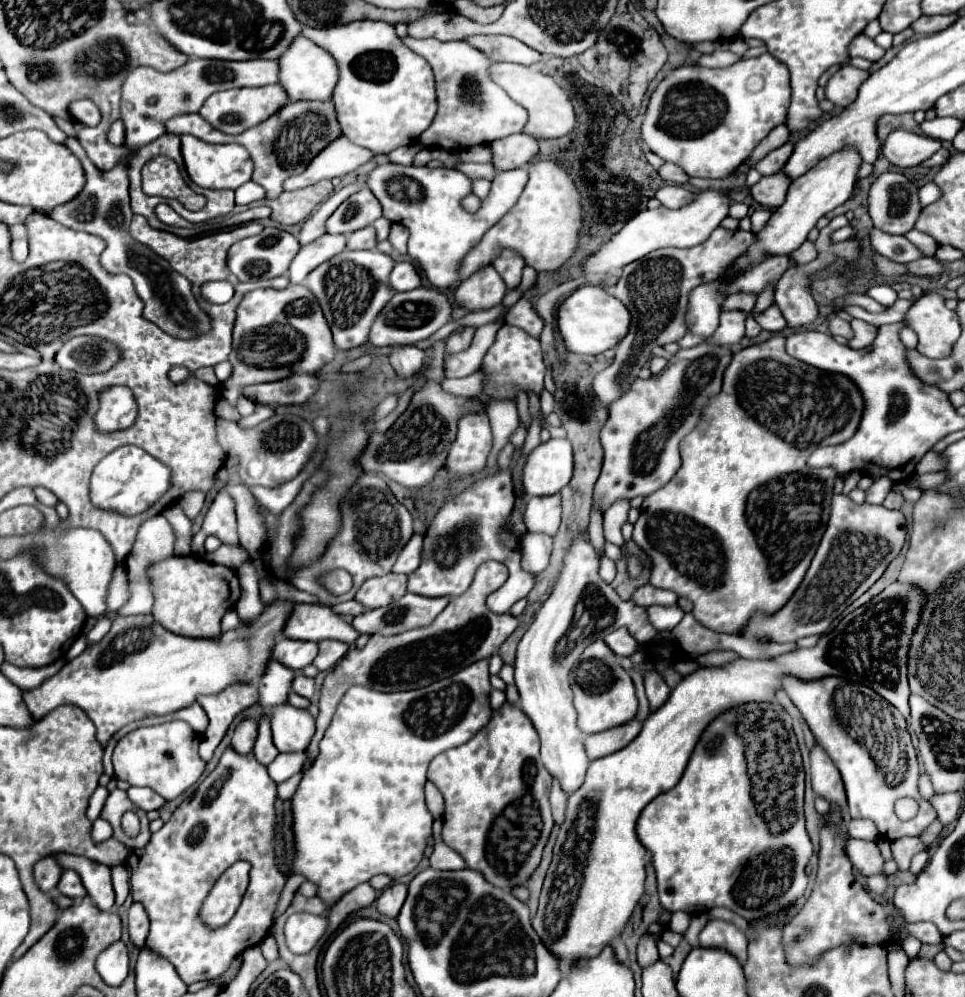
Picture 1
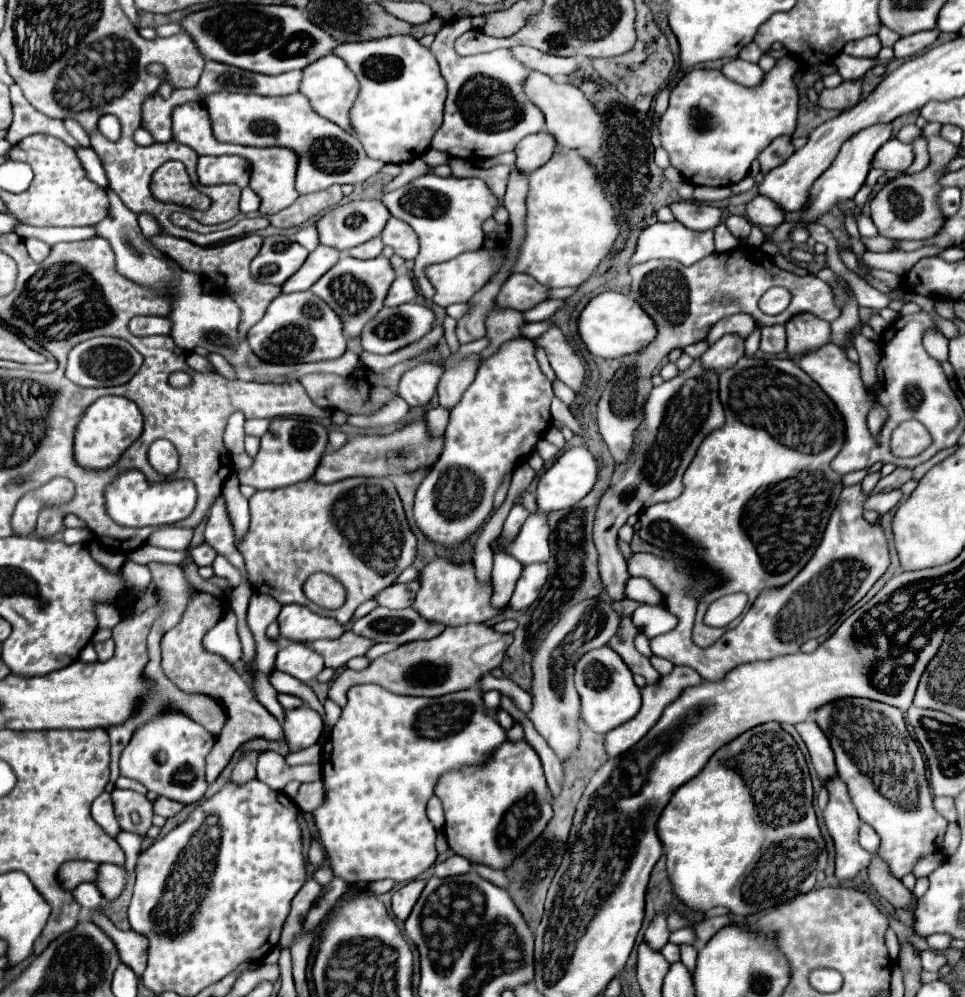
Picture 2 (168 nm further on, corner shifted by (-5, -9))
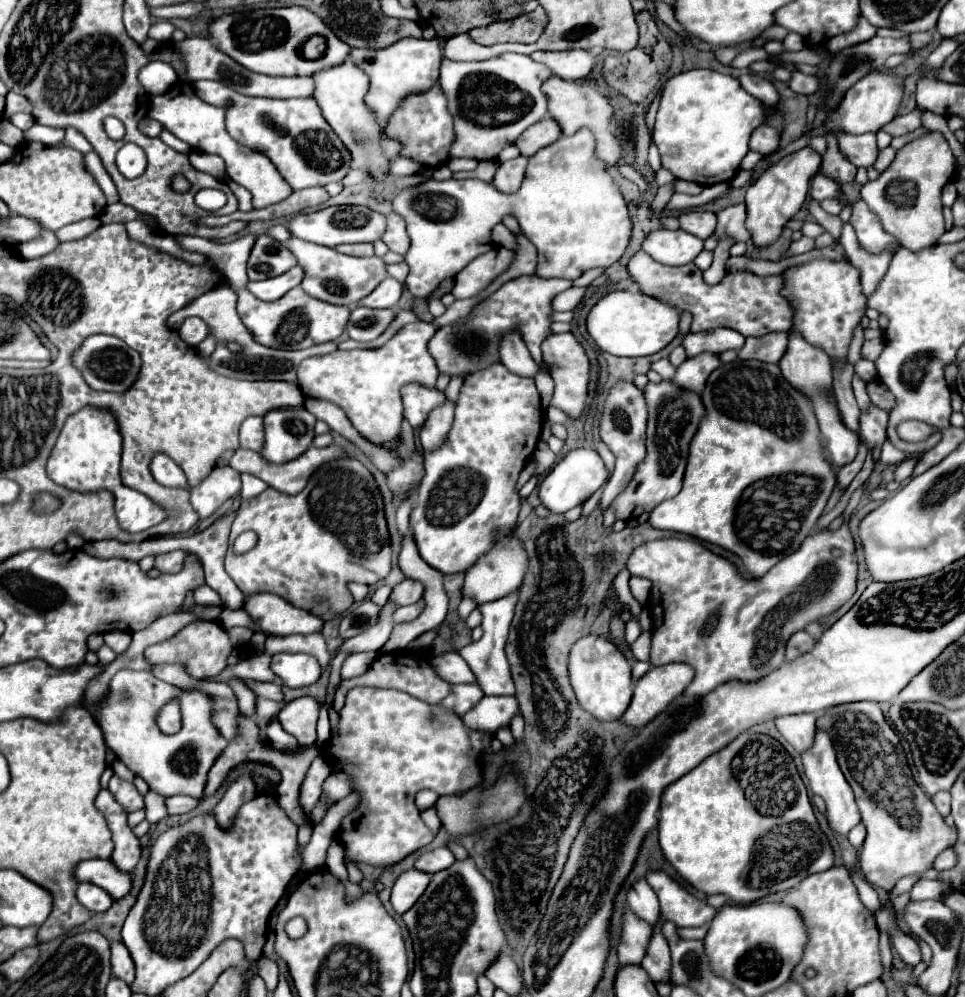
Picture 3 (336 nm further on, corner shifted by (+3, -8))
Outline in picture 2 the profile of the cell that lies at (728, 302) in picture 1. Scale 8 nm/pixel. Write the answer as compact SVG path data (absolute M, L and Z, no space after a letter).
M736 313L732 317L722 317L708 333L708 343L712 345L714 341L718 341L722 335L726 333L736 333L740 337L748 337L754 331L756 323L752 321L752 317L748 317L748 313Z

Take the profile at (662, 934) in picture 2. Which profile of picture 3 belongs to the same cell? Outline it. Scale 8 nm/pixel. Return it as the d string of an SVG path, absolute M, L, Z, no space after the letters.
M638 878L626 892L626 900L628 906L634 914L642 916L648 924L654 924L660 916L660 908L658 908L658 898L652 892L652 888L646 884L644 878Z

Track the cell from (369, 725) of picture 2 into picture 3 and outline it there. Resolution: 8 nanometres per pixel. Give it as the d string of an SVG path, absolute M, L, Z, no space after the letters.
M354 688L346 696L346 704L340 712L338 734L332 736L328 756L348 764L348 774L354 778L354 790L362 792L362 802L342 820L340 840L354 862L366 862L372 866L390 866L412 854L414 850L432 842L432 830L422 822L414 796L422 788L430 788L438 794L456 794L476 786L482 780L478 758L488 752L490 738L486 734L472 734L450 710L440 704L426 704L406 692L380 690L380 688Z

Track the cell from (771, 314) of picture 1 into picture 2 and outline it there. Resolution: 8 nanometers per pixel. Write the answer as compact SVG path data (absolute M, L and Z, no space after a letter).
M784 325L762 327L762 343L760 343L760 349L764 353L782 353L786 349Z

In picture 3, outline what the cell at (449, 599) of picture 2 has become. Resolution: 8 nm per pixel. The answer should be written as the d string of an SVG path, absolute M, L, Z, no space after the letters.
M422 600L416 602L416 604L410 604L410 606L400 606L400 608L394 612L394 624L416 620L416 618L422 614L422 608L424 608L424 602L422 602Z

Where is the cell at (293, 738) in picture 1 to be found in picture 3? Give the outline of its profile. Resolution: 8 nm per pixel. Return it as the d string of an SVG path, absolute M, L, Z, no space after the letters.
M302 696L282 706L278 712L280 726L292 734L300 744L316 744L316 722L318 722L320 702L314 696Z

